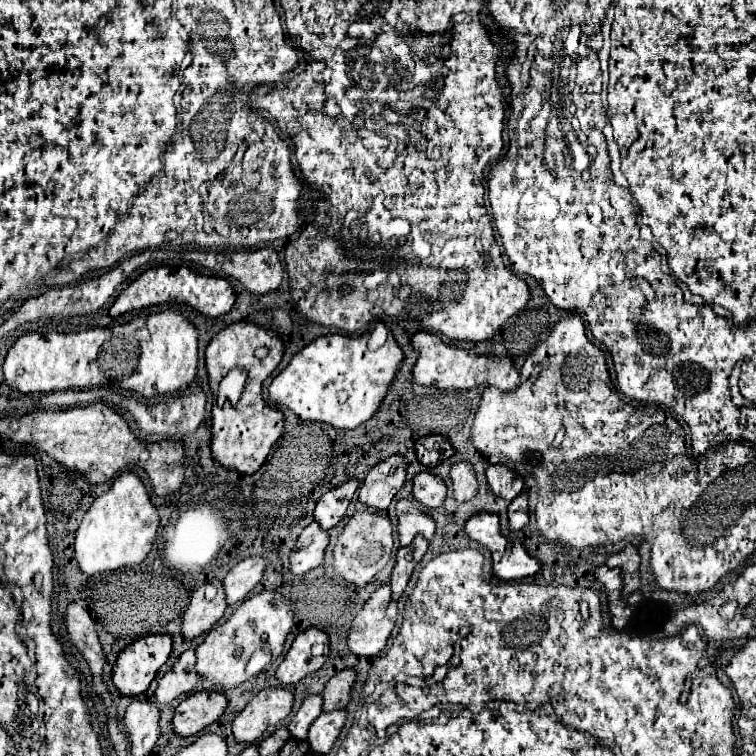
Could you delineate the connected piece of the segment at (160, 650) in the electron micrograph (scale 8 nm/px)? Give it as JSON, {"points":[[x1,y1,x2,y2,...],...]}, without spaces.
{"points":[[153,634,129,644,117,658,113,668,113,684,123,696,143,694,159,668,171,654,173,638,169,634]]}

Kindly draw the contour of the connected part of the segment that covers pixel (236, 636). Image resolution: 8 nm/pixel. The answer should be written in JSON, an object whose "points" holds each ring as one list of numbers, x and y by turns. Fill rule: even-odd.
{"points":[[263,591,247,600,243,600,237,610,231,614,231,618,225,624,215,626,205,640,197,648,197,672,201,678,231,688,237,686,247,678,245,666,251,660,251,656,265,644,269,644,273,658,277,658,283,652,283,644,291,630,295,628,294,612,290,603,285,601,277,591]]}

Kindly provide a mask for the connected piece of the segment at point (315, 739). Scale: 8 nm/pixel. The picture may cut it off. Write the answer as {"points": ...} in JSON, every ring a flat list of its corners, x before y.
{"points":[[335,710,335,712,323,712,309,728,309,744,313,748,313,752,319,754,327,754,335,740,341,734,341,728,345,726,347,720,347,712,345,710]]}

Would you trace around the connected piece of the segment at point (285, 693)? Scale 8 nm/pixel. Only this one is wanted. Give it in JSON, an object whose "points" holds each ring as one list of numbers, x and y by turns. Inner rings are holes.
{"points":[[285,688,261,690,235,718,233,736,237,742,253,744,267,728,291,714,293,694]]}

